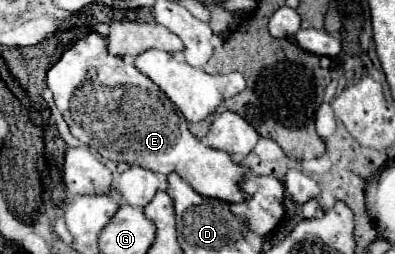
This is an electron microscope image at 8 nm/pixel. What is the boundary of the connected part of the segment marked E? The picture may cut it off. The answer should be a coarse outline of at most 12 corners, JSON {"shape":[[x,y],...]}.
{"shape":[[99,33],[47,87],[103,159],[173,171],[203,197],[249,199],[249,169]]}

